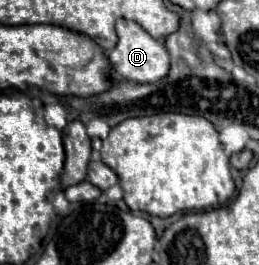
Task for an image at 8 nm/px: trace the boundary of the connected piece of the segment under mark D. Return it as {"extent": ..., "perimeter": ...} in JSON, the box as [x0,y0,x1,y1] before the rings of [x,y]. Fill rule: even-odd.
{"extent":[105,19,170,83],"perimeter":[[[118,19],[116,21],[116,33],[118,33],[118,45],[112,51],[106,51],[105,56],[112,66],[112,81],[114,78],[136,81],[136,83],[158,83],[168,77],[170,69],[170,57],[166,47],[150,37],[136,21]]]}

